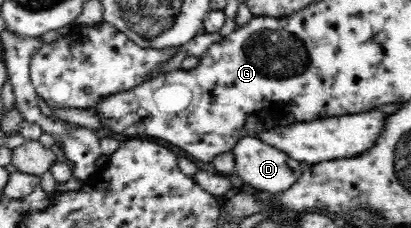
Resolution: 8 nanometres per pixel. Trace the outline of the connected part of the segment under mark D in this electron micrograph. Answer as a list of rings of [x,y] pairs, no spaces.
[[[244,135],[237,141],[232,153],[235,157],[237,175],[243,179],[243,183],[250,185],[256,191],[262,191],[262,193],[277,194],[280,191],[286,191],[300,179],[303,173],[299,161],[249,135]]]

